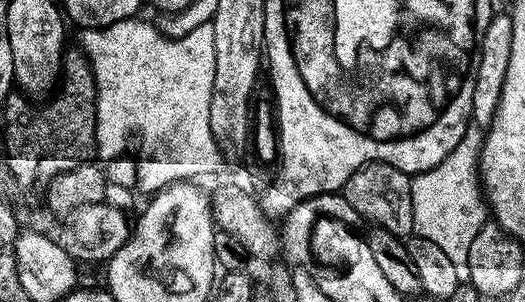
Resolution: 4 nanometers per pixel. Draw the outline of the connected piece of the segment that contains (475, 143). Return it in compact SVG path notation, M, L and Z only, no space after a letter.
M469 123L455 150L451 150L451 154L443 158L439 167L433 169L431 178L414 179L411 186L413 232L423 238L431 238L435 246L443 249L443 254L451 258L463 282L469 279L467 254L471 250L471 241L487 223L487 201L483 195L478 168L482 139L483 129L475 123Z

